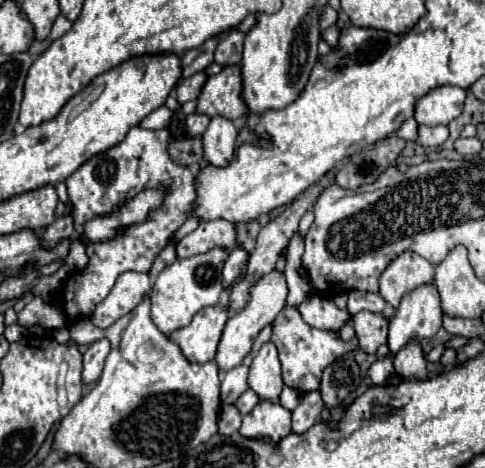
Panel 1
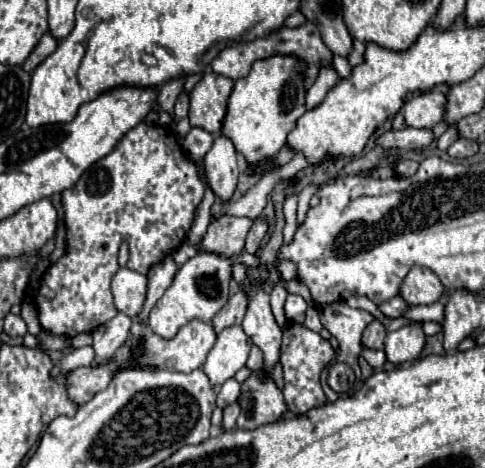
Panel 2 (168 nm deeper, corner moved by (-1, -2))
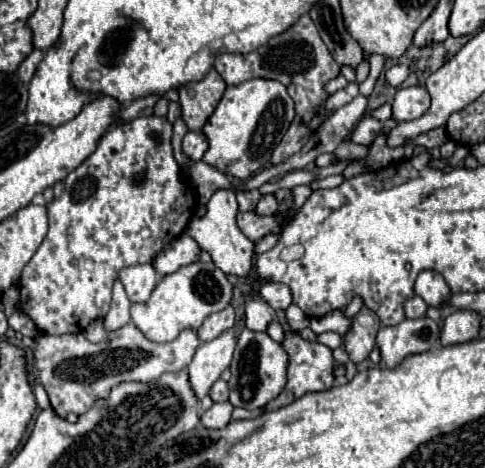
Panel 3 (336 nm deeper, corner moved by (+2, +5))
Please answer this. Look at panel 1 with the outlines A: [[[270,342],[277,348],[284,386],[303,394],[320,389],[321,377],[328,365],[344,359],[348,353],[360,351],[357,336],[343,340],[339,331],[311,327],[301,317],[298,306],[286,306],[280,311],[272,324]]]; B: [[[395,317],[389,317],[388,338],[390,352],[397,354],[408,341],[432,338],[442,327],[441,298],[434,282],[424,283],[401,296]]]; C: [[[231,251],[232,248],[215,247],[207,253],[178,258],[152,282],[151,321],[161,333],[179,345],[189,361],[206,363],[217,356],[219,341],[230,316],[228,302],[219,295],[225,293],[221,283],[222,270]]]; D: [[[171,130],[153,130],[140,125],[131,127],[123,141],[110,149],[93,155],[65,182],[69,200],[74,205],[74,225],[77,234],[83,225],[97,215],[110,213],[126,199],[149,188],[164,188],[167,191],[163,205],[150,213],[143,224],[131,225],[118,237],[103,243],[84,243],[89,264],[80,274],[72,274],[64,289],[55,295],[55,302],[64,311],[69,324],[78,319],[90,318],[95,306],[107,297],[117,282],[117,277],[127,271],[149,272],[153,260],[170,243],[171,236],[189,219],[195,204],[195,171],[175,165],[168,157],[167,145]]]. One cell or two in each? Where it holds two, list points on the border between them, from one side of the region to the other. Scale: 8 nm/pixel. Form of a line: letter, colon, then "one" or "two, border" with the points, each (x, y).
A: one
B: one
C: two, border (222, 300), (212, 305), (204, 306), (185, 326), (177, 328), (168, 336)
D: one

